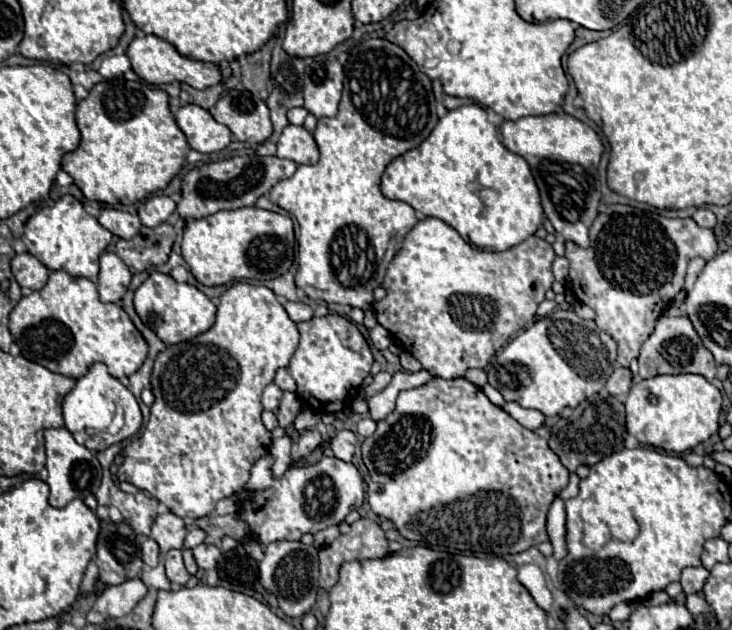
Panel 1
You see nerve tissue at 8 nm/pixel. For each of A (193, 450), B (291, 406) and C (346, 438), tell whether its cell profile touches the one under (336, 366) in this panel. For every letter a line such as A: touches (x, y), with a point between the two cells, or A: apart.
A: touches (297, 345)
B: touches (299, 397)
C: apart

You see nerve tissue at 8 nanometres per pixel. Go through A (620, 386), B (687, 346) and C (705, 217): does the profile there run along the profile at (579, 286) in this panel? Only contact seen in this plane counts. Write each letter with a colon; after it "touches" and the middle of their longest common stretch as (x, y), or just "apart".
A: touches (623, 366)
B: touches (650, 335)
C: touches (700, 225)

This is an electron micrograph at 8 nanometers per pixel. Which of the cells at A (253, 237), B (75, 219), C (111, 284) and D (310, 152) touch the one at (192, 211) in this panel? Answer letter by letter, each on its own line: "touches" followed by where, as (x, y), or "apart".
A: touches (219, 211)
B: apart
C: apart
D: touches (287, 159)

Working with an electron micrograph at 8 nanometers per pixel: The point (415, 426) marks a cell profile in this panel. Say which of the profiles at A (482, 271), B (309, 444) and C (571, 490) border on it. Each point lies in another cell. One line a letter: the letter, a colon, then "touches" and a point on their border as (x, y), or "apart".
A: touches (449, 378)
B: apart
C: touches (565, 486)

